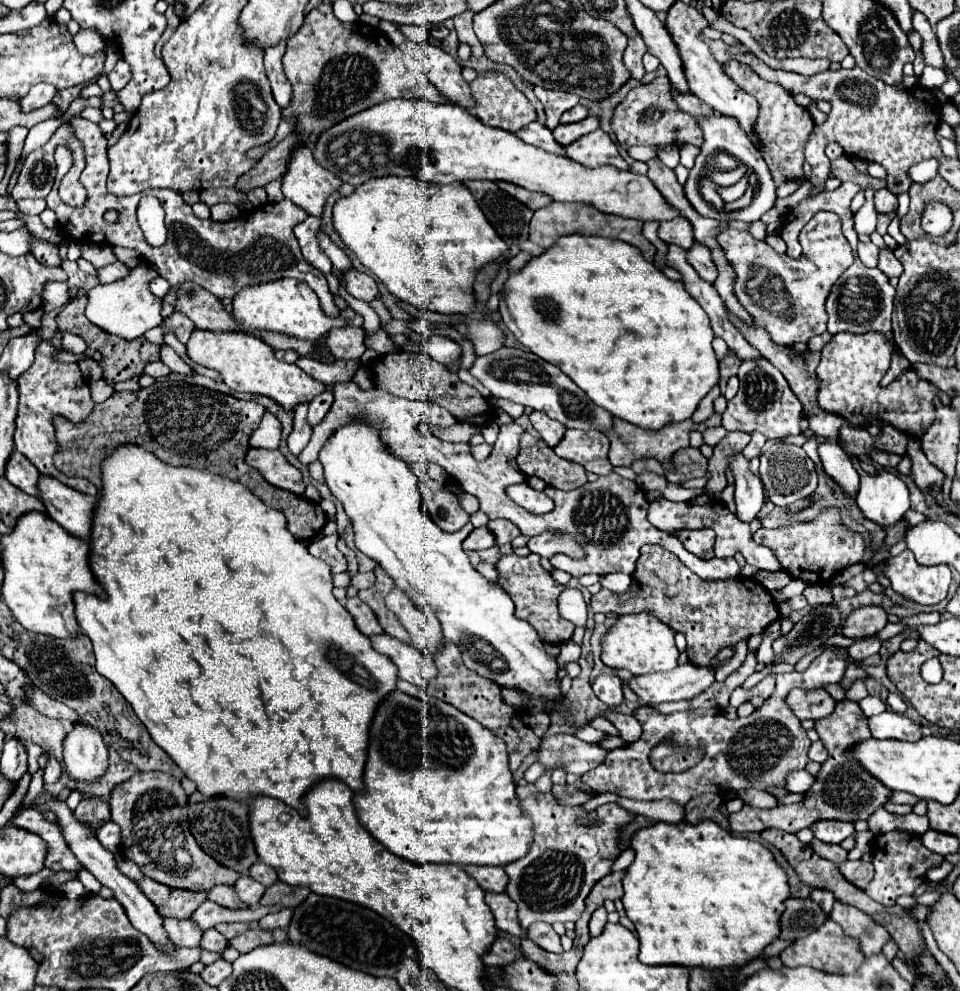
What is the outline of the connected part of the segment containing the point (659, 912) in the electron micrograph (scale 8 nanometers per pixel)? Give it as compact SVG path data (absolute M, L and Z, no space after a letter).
M701 820L699 824L687 824L687 822L677 822L677 824L665 824L665 822L655 822L653 826L639 828L629 842L629 848L635 852L633 864L627 868L625 878L623 878L623 906L629 916L629 920L635 924L637 936L641 940L641 952L639 960L649 966L659 966L659 964L681 964L681 966L705 966L705 968L731 968L731 966L743 966L749 960L757 958L763 948L773 942L779 936L779 918L783 914L783 900L789 898L789 884L787 884L787 874L775 864L773 854L759 842L749 840L745 836L733 836L729 830L723 830L719 824L713 820Z

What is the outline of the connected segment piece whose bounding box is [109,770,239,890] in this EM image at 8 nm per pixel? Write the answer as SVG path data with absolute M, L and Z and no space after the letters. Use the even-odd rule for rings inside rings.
M155 770L133 774L129 780L121 782L113 788L109 806L111 806L113 822L117 822L121 828L121 852L125 854L125 858L135 862L145 876L149 876L161 884L167 884L171 888L187 888L187 890L211 890L215 884L235 884L235 880L239 878L239 874L235 870L221 866L217 860L213 860L209 854L205 854L197 846L195 838L189 832L187 794L183 792L179 780L173 778L171 774L155 772ZM177 842L181 842L183 850L191 856L191 864L187 866L187 870L183 870L181 864L177 862Z

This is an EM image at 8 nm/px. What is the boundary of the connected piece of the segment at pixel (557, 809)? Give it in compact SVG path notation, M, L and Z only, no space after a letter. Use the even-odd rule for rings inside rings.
M533 784L517 786L517 798L521 812L533 822L533 842L527 856L505 864L509 876L505 892L519 908L521 928L527 930L537 920L577 922L593 884L611 872L611 864L619 854L617 828L633 820L633 814L617 804L605 804L593 812L583 812L579 806L559 806L551 792L537 794ZM583 818L591 824L579 824Z

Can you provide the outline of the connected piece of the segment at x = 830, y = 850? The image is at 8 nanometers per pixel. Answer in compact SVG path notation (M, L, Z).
M815 838L811 842L811 846L821 858L827 858L827 860L831 860L835 864L841 864L841 862L847 860L847 850L843 850L839 844L827 844L827 842L821 842L821 840Z

